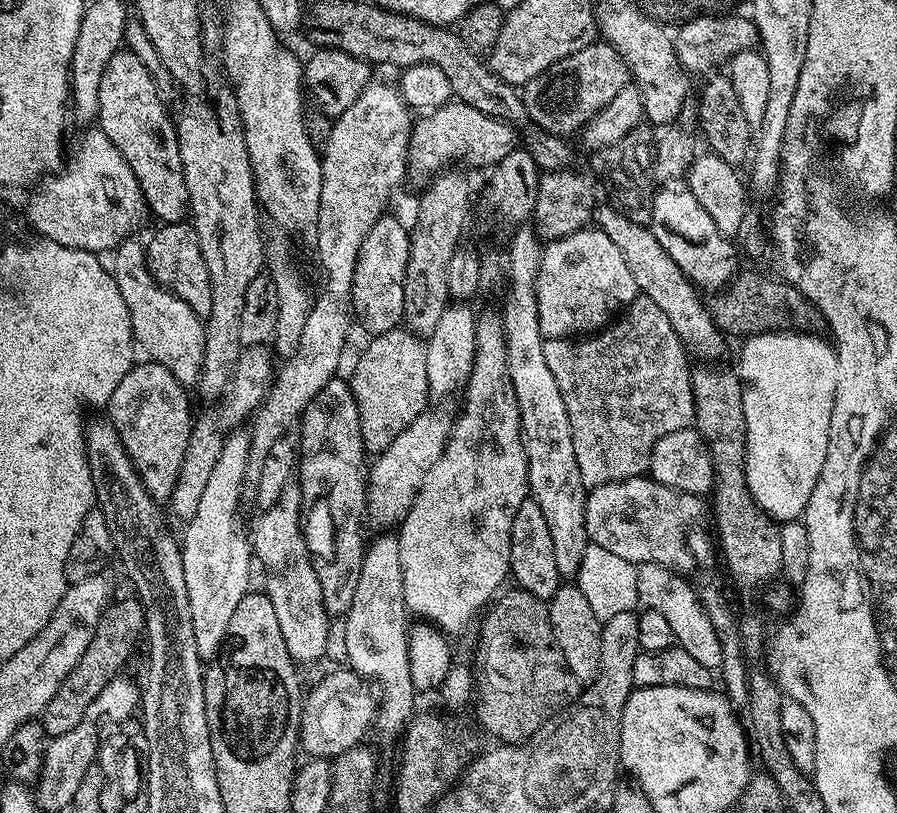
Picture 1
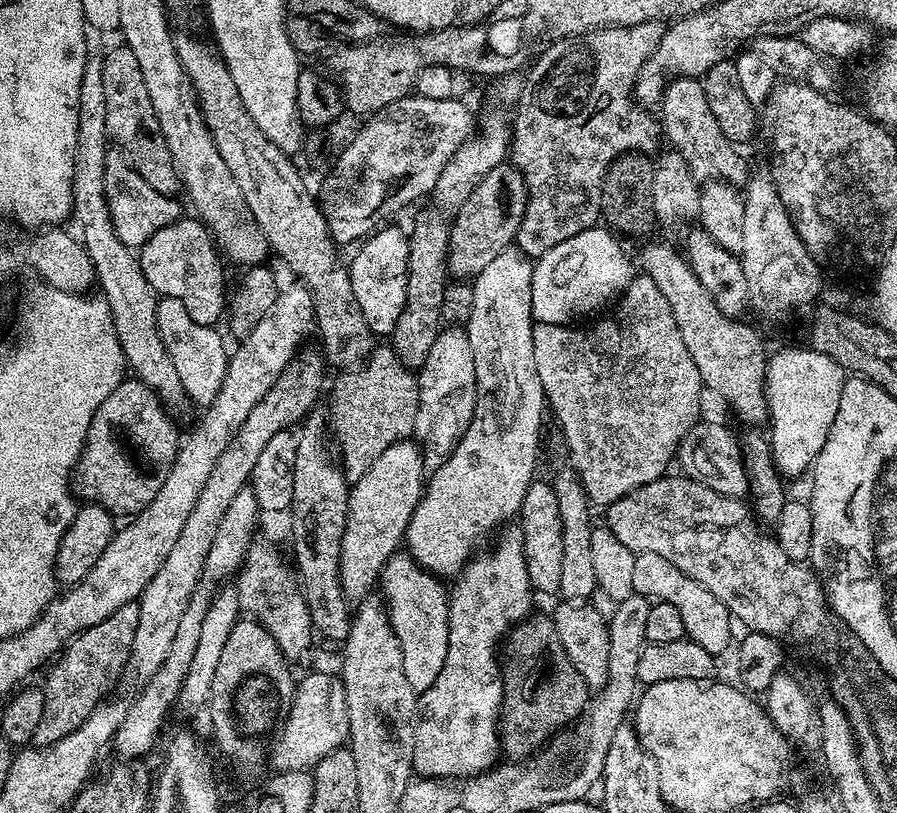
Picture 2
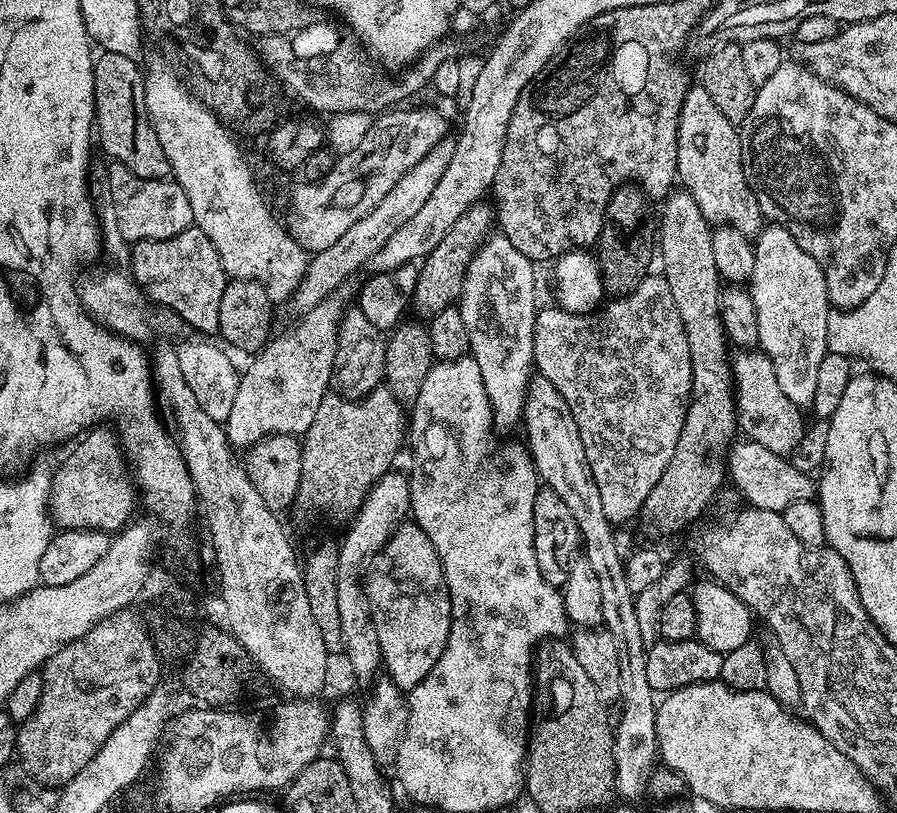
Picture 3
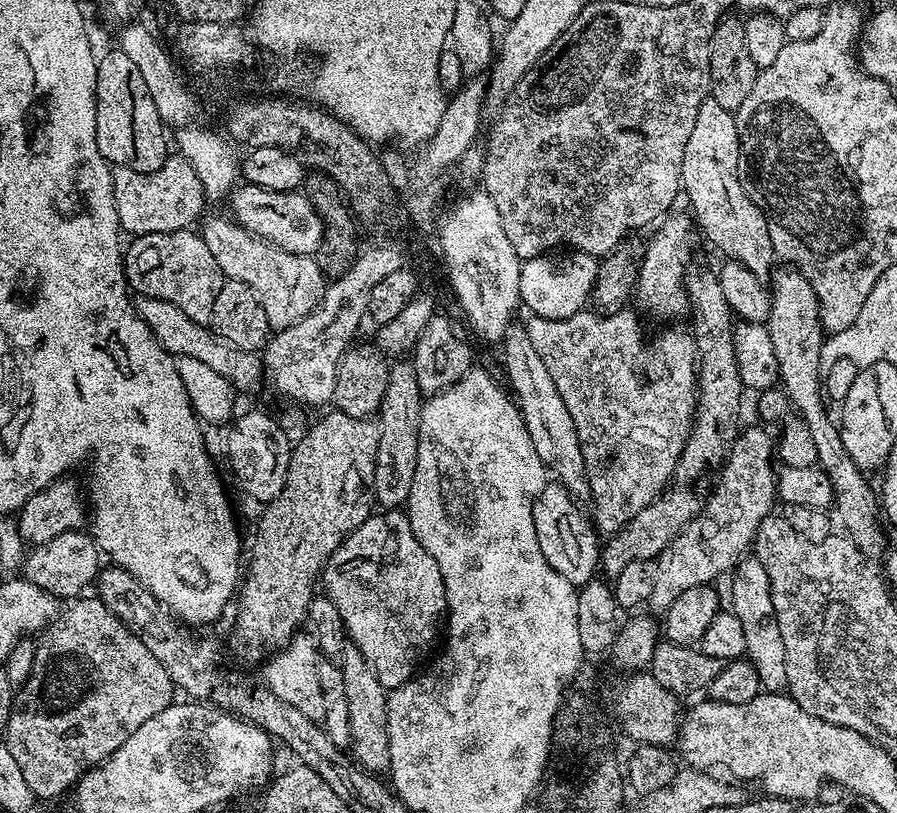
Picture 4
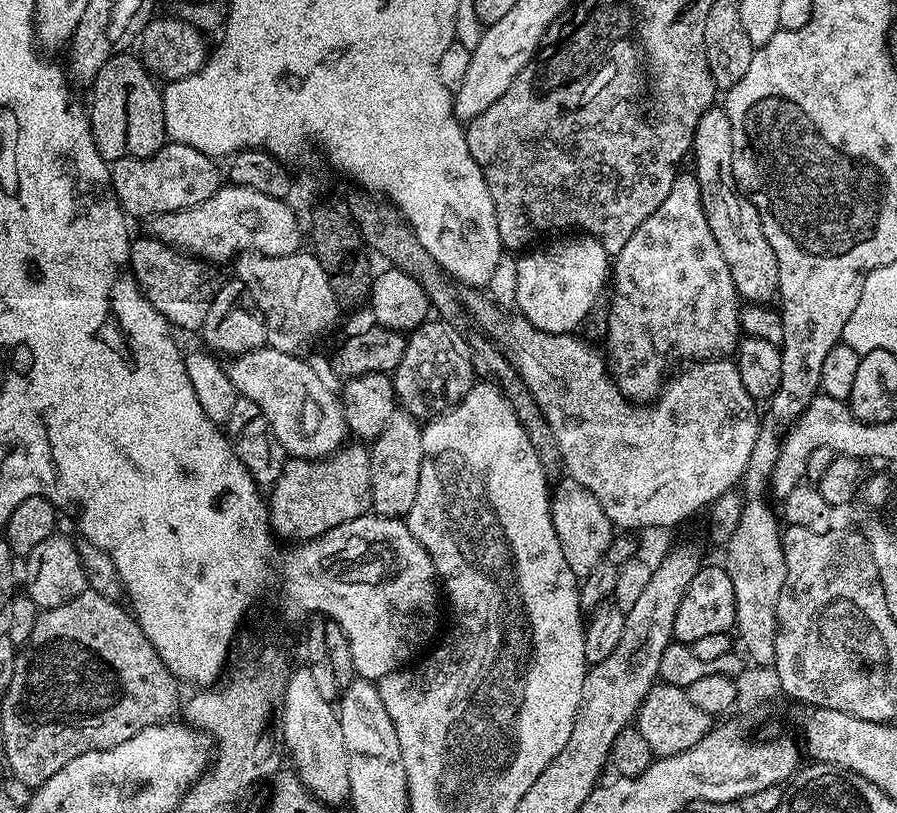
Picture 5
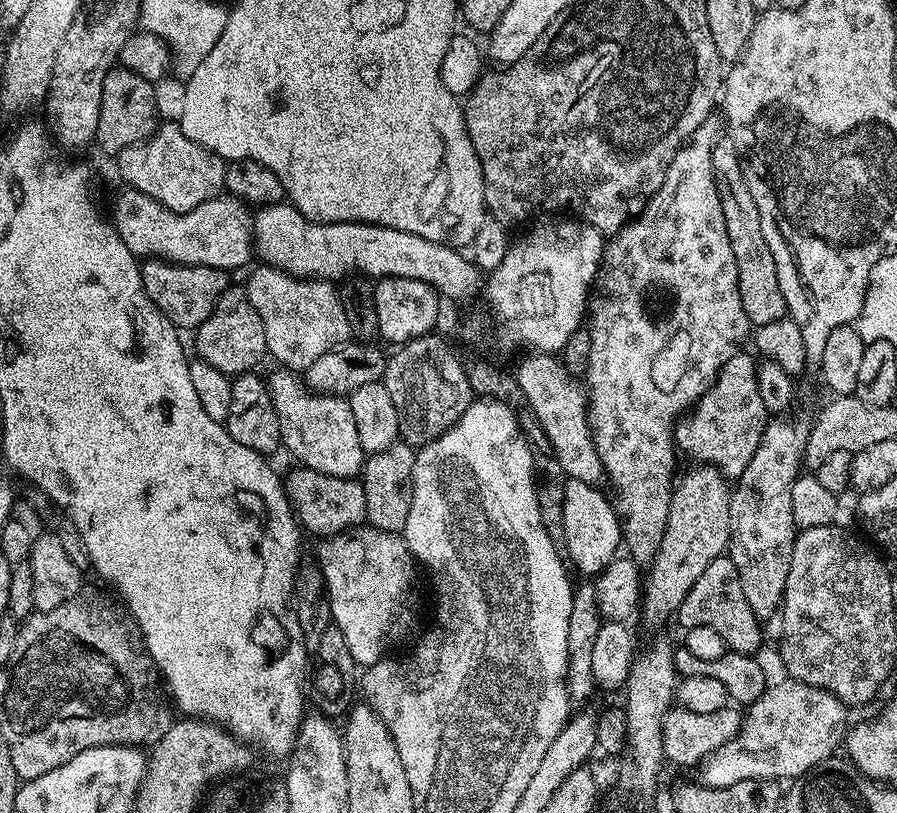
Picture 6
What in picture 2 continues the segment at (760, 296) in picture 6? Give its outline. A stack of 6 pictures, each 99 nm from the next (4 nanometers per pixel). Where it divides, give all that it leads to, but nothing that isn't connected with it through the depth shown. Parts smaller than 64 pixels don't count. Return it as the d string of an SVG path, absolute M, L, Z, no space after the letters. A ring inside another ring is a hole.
M682 76L673 79L665 87L658 107L664 111L662 115L662 132L673 149L680 153L692 176L698 182L721 180L727 184L744 186L748 183L750 167L740 157L741 149L731 144L722 134L714 114L710 114L710 102L706 102L703 83L699 79Z

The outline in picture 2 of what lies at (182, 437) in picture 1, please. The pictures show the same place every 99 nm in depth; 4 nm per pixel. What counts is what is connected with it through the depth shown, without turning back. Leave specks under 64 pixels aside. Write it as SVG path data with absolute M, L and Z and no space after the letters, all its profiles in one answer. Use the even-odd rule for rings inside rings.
M125 378L102 402L90 422L89 432L84 439L84 450L72 469L70 484L75 495L89 504L102 505L116 518L131 517L150 506L158 490L162 490L162 482L166 482L176 457L178 435L171 418L154 390L147 388L138 379ZM124 432L133 432L148 440L160 440L160 460L154 461L152 468L144 460L136 460L132 464Z

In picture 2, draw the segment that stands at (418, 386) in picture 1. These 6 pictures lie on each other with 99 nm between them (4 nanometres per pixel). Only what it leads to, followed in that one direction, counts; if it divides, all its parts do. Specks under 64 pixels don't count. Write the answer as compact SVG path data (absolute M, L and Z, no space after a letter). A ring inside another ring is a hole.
M391 346L373 347L371 356L355 370L344 370L339 373L336 385L332 388L332 397L328 400L326 415L331 439L338 449L338 459L344 469L345 478L354 482L378 462L382 450L394 446L399 440L407 440L416 431L418 418L418 379L413 369L406 367L400 356Z

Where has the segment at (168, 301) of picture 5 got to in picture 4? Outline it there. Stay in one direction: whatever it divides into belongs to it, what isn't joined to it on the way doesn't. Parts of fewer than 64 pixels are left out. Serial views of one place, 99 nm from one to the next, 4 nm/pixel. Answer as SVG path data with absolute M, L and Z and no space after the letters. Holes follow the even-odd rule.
M196 230L142 234L124 248L124 273L129 289L137 297L149 296L178 306L194 322L211 325L214 302L218 302L218 290L222 290L225 275L218 266L210 246Z

